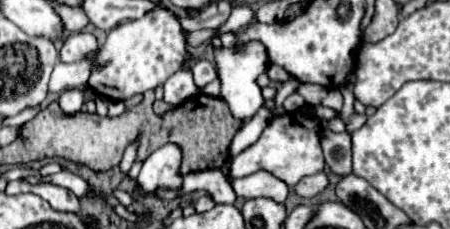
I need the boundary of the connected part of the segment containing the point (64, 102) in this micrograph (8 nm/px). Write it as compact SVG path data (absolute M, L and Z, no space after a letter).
M67 89L59 97L59 107L65 115L75 115L83 107L83 91L81 89Z

